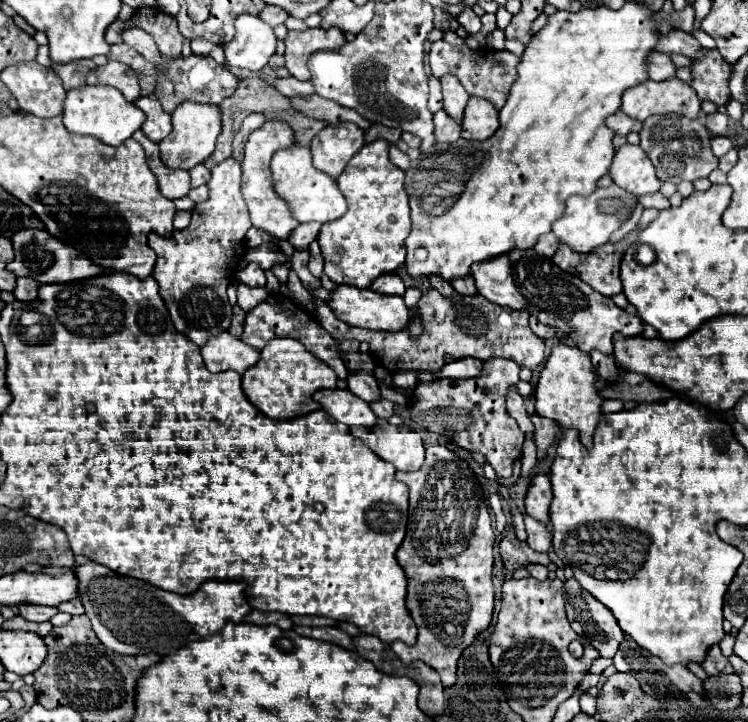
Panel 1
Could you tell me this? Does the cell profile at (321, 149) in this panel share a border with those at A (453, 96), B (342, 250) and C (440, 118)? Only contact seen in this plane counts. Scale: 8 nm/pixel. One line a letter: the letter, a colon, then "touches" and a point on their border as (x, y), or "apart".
A: apart
B: touches (350, 159)
C: apart

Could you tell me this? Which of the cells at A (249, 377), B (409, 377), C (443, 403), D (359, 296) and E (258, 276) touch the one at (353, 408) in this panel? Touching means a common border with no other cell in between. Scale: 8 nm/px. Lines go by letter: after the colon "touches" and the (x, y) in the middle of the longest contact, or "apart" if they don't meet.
A: touches (317, 391)
B: apart
C: apart
D: apart
E: apart

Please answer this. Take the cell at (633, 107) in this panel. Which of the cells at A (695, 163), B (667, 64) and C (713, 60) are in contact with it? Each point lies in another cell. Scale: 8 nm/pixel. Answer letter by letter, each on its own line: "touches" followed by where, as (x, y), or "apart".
A: touches (671, 113)
B: touches (662, 80)
C: touches (696, 93)

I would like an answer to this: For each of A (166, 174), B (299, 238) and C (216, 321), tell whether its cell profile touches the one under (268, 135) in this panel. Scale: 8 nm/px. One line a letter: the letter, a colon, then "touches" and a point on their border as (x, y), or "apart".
A: apart
B: touches (293, 231)
C: touches (243, 195)

